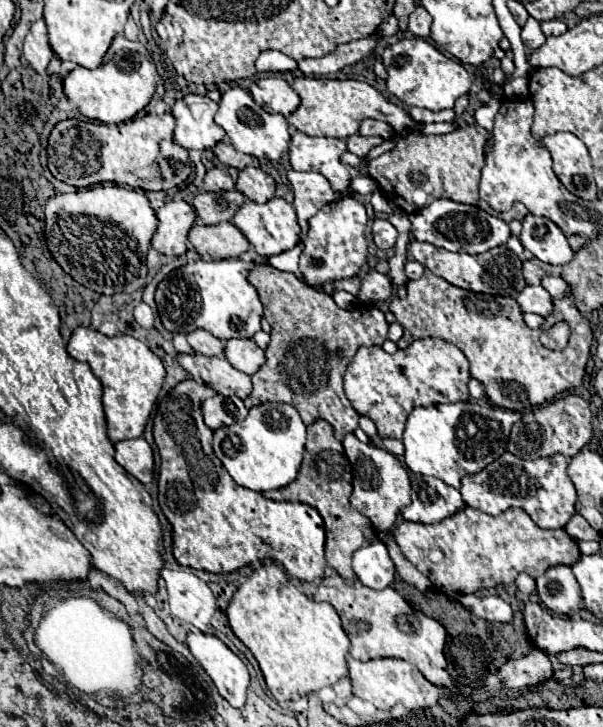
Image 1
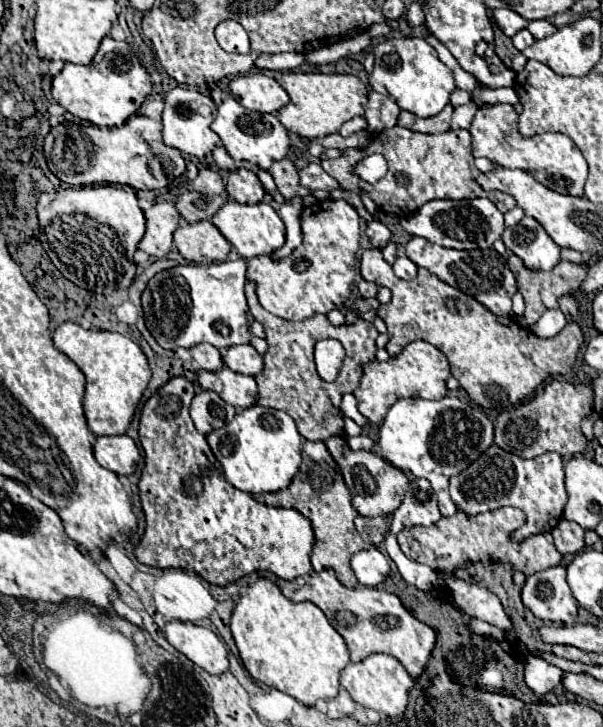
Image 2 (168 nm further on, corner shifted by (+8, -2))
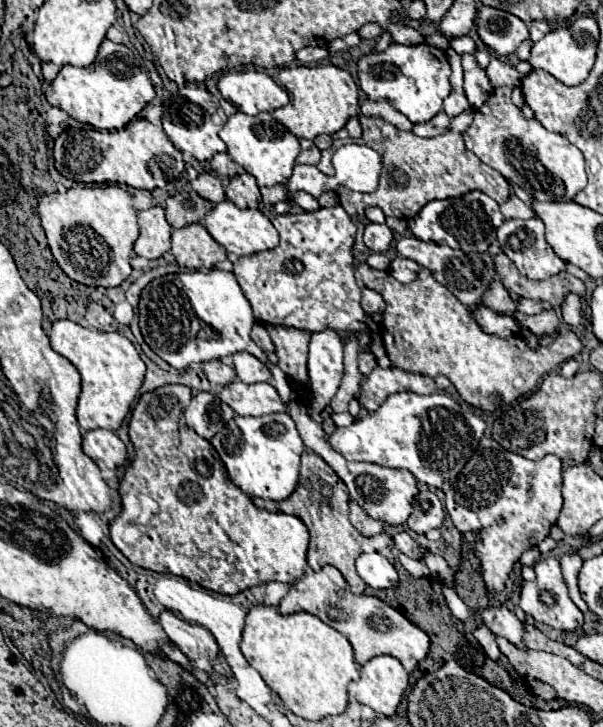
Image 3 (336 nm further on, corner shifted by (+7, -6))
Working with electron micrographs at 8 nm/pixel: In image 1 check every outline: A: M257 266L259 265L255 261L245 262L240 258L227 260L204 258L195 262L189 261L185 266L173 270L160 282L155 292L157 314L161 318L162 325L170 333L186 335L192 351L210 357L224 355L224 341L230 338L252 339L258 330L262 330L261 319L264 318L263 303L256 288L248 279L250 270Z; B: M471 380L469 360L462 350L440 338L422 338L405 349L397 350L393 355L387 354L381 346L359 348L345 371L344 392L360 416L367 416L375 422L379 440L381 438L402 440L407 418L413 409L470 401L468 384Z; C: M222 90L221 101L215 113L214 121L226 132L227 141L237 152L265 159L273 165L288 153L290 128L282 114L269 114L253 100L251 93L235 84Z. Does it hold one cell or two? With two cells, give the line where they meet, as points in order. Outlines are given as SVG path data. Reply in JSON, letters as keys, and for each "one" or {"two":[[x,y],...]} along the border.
{"A":{"two":[[186,335],[193,329],[201,327],[223,341]]},"B":"one","C":"one"}

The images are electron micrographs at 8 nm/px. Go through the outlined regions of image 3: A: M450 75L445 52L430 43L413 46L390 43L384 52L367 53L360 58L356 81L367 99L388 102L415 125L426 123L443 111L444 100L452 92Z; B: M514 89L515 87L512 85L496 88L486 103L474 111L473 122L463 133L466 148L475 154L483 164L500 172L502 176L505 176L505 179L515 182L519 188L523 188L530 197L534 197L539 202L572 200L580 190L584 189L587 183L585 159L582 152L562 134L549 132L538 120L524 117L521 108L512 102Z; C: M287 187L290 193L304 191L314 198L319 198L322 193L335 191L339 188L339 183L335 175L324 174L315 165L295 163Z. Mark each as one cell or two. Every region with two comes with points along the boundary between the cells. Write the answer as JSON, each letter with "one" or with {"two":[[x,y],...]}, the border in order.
{"A":"one","B":"one","C":"one"}

